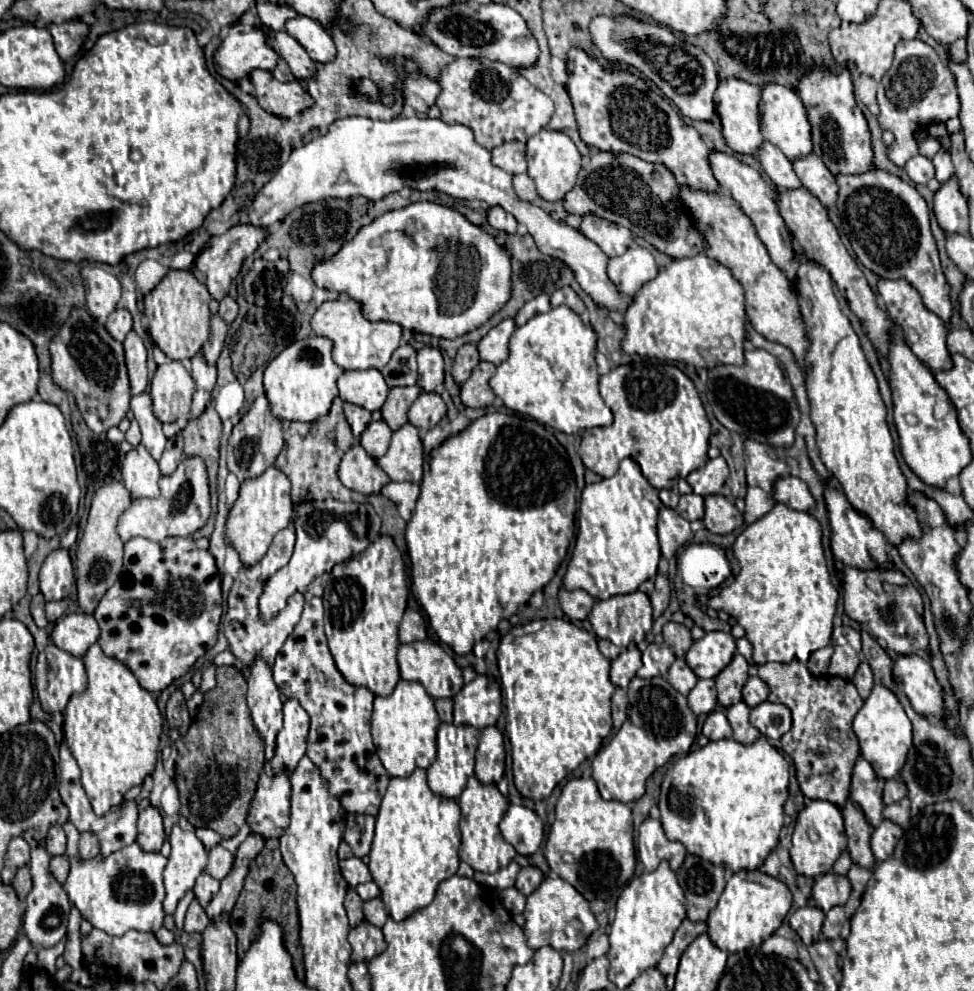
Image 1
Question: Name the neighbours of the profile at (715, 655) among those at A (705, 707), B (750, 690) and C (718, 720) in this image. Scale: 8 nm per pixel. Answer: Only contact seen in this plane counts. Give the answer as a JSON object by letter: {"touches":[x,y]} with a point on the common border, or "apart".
{"A":{"touches":[706,678]},"B":"apart","C":"apart"}

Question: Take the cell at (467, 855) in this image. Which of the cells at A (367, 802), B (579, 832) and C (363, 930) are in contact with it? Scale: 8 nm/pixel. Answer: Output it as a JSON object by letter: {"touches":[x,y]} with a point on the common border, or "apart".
{"A":"apart","B":"apart","C":"apart"}

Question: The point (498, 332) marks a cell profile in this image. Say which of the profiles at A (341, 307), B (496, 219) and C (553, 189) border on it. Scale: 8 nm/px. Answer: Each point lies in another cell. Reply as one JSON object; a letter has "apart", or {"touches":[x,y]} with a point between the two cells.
{"A":"apart","B":"apart","C":"apart"}

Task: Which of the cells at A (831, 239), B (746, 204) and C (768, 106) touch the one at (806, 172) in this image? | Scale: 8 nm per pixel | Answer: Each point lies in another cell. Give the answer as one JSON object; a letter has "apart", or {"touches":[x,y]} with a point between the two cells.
{"A":{"touches":[814,195]},"B":"apart","C":{"touches":[803,156]}}

